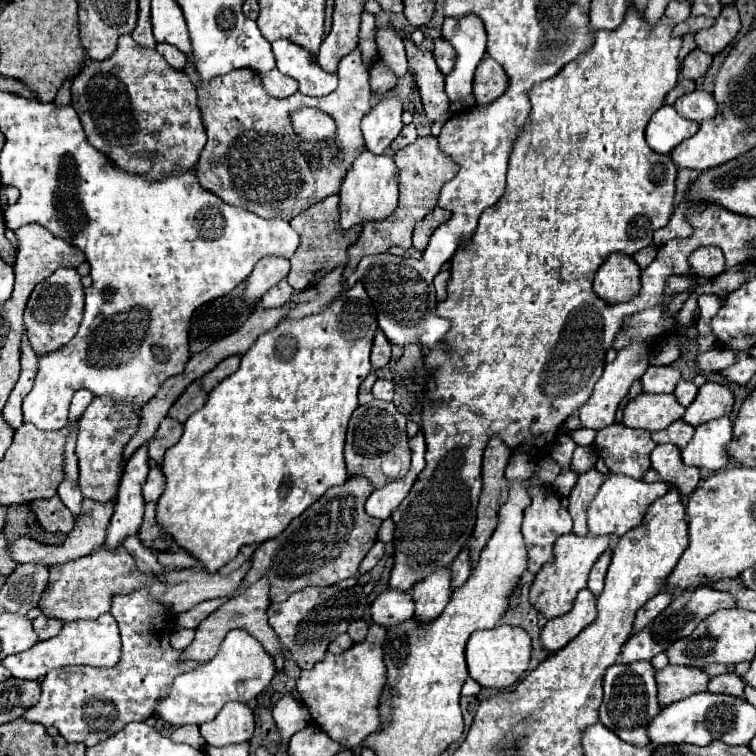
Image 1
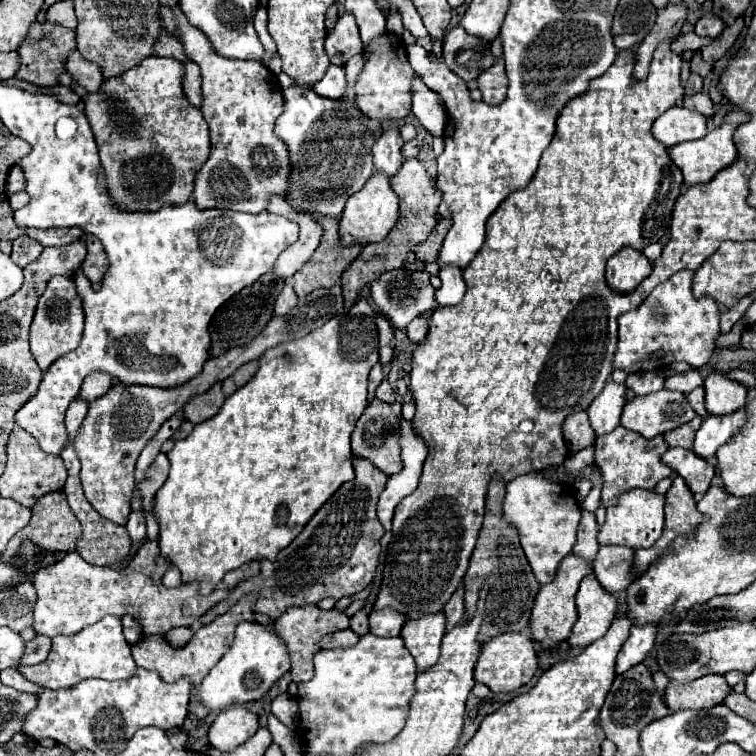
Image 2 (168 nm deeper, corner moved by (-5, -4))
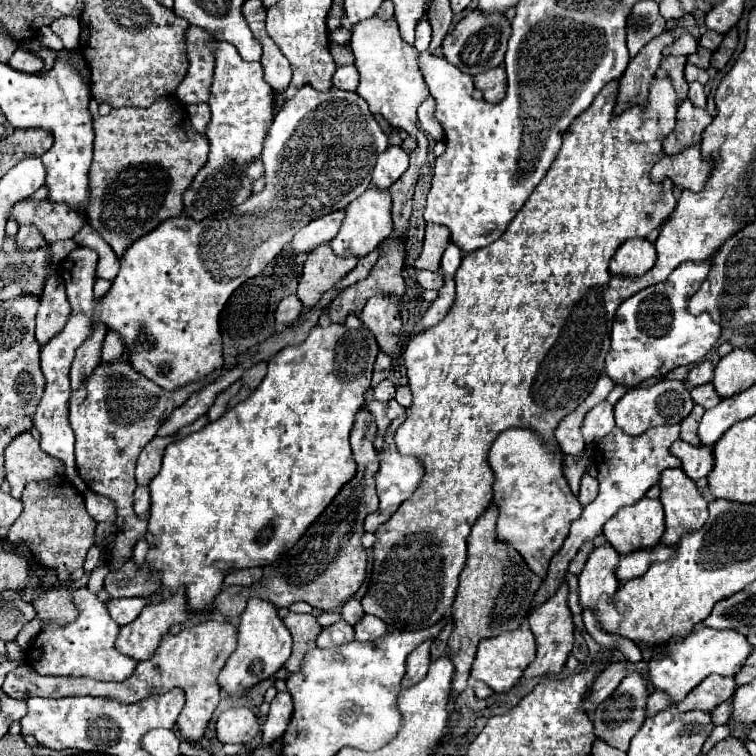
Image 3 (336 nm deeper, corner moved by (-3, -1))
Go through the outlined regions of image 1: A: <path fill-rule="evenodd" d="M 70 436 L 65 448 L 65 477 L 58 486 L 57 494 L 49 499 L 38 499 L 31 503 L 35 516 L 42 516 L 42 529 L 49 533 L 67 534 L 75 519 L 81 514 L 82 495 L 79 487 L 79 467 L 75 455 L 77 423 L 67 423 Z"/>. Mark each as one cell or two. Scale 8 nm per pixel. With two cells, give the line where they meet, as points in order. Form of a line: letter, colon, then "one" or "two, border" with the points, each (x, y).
A: two, border (57, 493), (65, 506), (74, 519)

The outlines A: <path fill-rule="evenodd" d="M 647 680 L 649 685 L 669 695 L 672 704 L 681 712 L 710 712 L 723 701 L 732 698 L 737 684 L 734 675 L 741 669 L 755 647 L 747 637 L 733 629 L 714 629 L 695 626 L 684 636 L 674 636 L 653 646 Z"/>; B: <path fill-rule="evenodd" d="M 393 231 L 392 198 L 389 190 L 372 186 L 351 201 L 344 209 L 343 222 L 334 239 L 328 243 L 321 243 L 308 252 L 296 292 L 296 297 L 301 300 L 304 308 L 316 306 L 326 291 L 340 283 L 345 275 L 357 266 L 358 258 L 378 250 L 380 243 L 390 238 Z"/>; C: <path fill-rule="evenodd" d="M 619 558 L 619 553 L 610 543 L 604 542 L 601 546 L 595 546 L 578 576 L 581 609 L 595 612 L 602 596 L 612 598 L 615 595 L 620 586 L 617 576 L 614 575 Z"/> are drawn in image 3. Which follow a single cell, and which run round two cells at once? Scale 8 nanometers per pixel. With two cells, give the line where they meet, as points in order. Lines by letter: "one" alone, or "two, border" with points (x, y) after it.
A: two, border (733, 677), (717, 673), (709, 674), (673, 705)
B: two, border (329, 242), (330, 248), (337, 255), (346, 256), (353, 254), (358, 257)
C: one

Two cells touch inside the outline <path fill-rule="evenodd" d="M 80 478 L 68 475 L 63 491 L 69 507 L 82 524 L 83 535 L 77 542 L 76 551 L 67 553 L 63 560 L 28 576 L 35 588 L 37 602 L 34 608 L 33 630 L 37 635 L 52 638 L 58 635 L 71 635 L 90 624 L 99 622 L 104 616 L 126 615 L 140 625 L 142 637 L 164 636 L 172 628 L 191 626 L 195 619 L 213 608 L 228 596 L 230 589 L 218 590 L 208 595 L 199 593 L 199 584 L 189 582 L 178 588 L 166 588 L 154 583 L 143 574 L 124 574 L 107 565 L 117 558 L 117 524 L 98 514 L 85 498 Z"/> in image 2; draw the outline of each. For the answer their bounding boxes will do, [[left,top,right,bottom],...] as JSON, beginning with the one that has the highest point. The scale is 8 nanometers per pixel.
[[63,475,117,566],[28,551,230,638]]

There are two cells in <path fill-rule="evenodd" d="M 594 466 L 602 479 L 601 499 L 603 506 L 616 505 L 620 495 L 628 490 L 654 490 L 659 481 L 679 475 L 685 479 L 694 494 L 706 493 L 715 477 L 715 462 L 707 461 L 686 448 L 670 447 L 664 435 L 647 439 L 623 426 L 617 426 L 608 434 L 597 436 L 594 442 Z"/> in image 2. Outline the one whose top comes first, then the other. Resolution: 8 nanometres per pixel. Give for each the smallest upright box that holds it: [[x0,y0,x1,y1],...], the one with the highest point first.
[[594,426,674,506],[662,447,715,494]]

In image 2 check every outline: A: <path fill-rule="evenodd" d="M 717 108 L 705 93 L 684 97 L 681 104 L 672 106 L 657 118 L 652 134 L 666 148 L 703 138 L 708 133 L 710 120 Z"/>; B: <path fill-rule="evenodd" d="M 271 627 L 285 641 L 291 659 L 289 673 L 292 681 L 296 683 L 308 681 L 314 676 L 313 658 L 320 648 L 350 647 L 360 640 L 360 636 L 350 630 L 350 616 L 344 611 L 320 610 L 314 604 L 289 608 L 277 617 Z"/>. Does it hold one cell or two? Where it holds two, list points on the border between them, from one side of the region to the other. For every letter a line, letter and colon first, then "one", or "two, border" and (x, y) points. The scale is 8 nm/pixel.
A: two, border (681, 103), (686, 109), (700, 112), (709, 120)
B: two, border (349, 628), (345, 627), (325, 634), (319, 641), (320, 647)

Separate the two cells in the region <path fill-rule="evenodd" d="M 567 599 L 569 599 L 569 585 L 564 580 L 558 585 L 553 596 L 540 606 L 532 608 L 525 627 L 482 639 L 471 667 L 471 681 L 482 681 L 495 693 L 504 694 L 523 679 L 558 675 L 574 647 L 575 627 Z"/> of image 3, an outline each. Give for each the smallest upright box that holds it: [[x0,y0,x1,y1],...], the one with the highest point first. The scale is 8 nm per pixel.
[[523,581,574,679],[471,626,536,694]]

